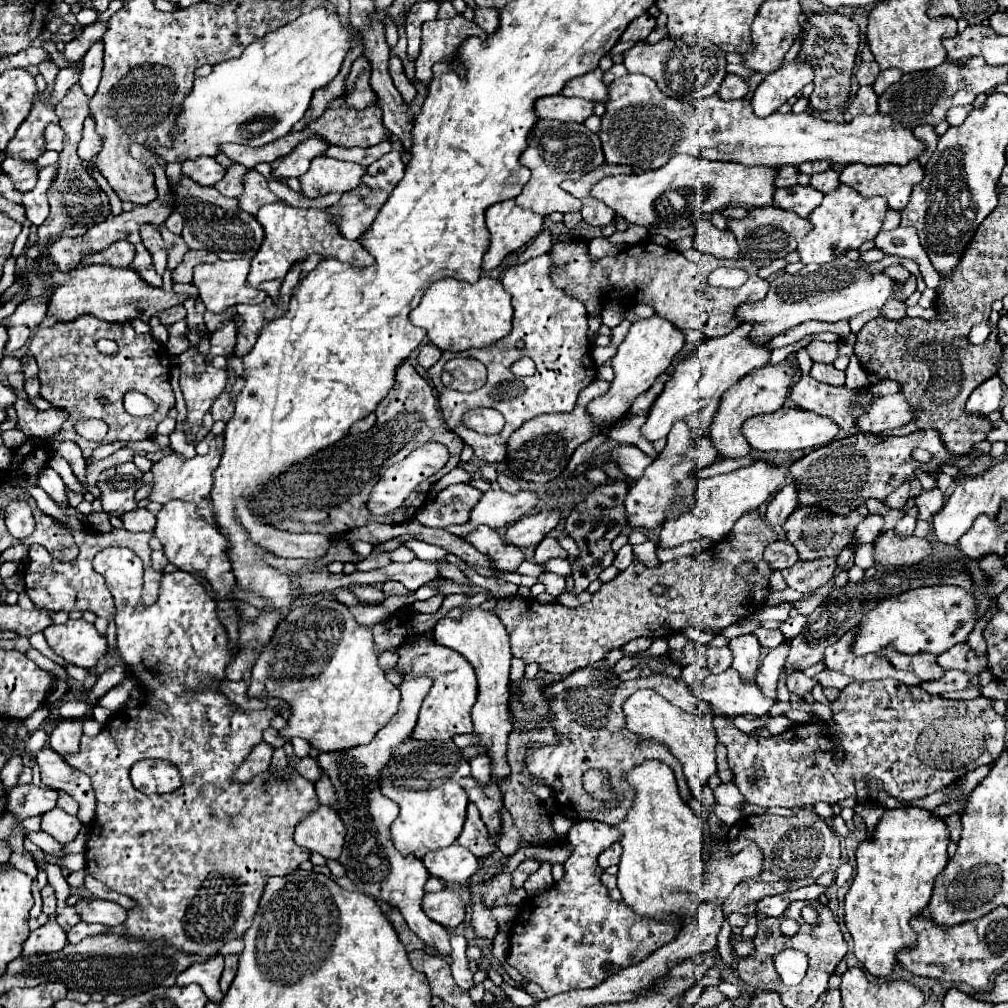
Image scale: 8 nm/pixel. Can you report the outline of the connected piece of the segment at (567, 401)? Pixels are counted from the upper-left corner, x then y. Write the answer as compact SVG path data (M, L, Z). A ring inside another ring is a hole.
M550 253L534 257L522 265L514 265L502 277L504 289L512 295L514 319L512 331L504 339L492 343L490 347L482 349L466 349L460 353L444 351L440 361L428 369L428 375L438 391L440 411L446 425L474 449L474 455L486 463L502 461L508 453L508 437L514 433L522 423L534 419L536 415L544 413L562 413L572 411L576 407L578 393L588 387L596 379L596 365L590 355L590 341L588 341L588 311L582 301L568 295L564 289L556 289L552 281L552 267L554 261ZM516 341L524 341L524 349L516 349ZM454 357L474 357L482 361L488 369L488 381L484 387L472 393L460 393L444 387L440 381L442 367L446 361ZM522 357L532 357L536 363L536 373L532 377L516 377L510 371L510 365ZM476 407L492 407L500 411L506 419L506 425L500 433L494 435L480 435L462 425L462 413L476 409Z

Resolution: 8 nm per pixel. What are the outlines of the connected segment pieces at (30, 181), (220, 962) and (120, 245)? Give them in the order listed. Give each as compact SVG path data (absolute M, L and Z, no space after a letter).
M6 157L2 161L2 169L4 169L4 173L8 173L14 179L14 185L16 185L18 191L26 193L26 191L34 189L36 179L38 179L38 165L36 165L36 161L26 163L24 159Z
M216 955L216 957L208 959L206 963L190 965L184 973L180 973L180 977L176 979L176 985L184 987L184 985L190 985L190 983L198 983L204 989L204 993L210 1001L220 1003L222 993L220 993L218 981L220 981L222 971L224 971L224 957Z
M116 241L104 253L90 253L84 255L80 265L96 265L96 263L108 263L114 267L128 267L134 259L134 245L128 241Z

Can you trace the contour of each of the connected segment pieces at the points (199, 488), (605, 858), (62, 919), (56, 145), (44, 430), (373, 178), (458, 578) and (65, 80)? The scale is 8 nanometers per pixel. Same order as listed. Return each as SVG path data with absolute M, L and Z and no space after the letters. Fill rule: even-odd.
M216 435L210 443L210 451L208 455L196 455L192 459L182 457L180 453L172 451L166 457L162 457L154 467L152 467L152 491L148 495L150 501L158 501L158 503L166 503L170 499L180 499L180 501L188 501L194 503L198 507L198 515L204 517L206 521L210 521L212 525L216 523L212 517L212 505L210 505L210 491L214 489L214 477L212 473L218 467L220 455L222 455L222 435Z
M614 843L614 845L610 845L608 849L604 849L604 851L600 853L598 863L602 865L602 869L606 869L606 867L610 867L610 865L618 865L618 861L620 861L620 853L622 853L620 843Z
M60 903L60 905L56 907L56 921L62 925L64 931L70 931L70 929L80 921L80 917L78 917L78 913L74 911L74 907L68 907L68 905Z
M52 123L46 127L44 131L44 139L46 139L46 149L54 149L54 151L62 151L62 139L64 139L64 131L58 123Z
M26 399L16 401L16 413L18 413L18 427L26 437L38 437L38 439L52 439L60 433L64 423L64 411L50 407L48 411L38 411L32 407Z
M392 141L392 151L386 153L386 155L382 155L378 161L374 161L368 167L368 173L364 175L362 183L356 189L344 193L342 199L336 203L336 211L342 217L340 219L340 231L344 235L348 235L348 239L358 239L370 227L370 223L374 221L378 209L390 197L390 193L398 185L400 177L404 177L404 161L402 161L402 155L404 155L402 141Z
M448 565L448 567L442 567L442 571L440 571L446 579L452 579L454 583L470 583L466 577L464 577L464 573L456 567L456 565Z
M78 61L74 67L64 67L60 69L58 77L56 77L56 83L54 83L54 91L50 95L50 101L56 105L60 103L60 99L66 95L66 91L78 83L78 75L80 75L80 69L82 69L82 61Z

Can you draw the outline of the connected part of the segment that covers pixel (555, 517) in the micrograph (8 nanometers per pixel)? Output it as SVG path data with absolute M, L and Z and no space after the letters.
M544 509L534 515L526 515L506 531L506 541L516 547L538 545L560 521L560 509Z

